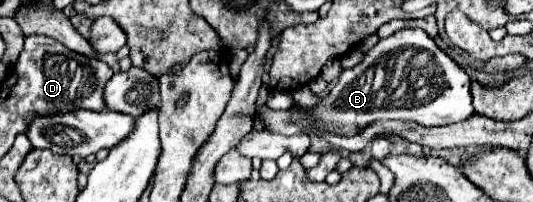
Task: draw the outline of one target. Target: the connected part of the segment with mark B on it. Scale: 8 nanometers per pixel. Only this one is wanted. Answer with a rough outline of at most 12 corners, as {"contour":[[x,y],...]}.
{"contour":[[421,28],[381,38],[315,106],[251,120],[353,136],[469,118],[471,80]]}

